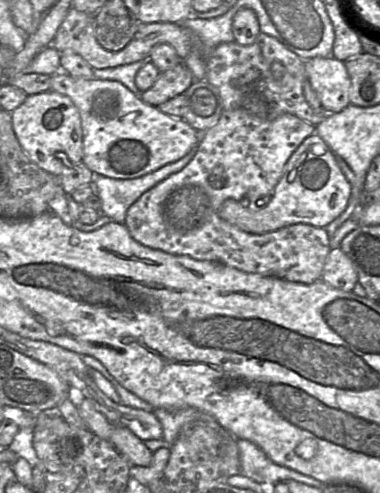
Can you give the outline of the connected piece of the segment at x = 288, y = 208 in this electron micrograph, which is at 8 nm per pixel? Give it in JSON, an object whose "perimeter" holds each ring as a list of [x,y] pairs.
{"perimeter":[[[314,133],[291,155],[265,207],[251,210],[241,202],[227,199],[222,204],[219,215],[228,223],[253,234],[265,234],[294,224],[325,228],[345,211],[351,195],[352,186],[338,166],[336,155]]]}

